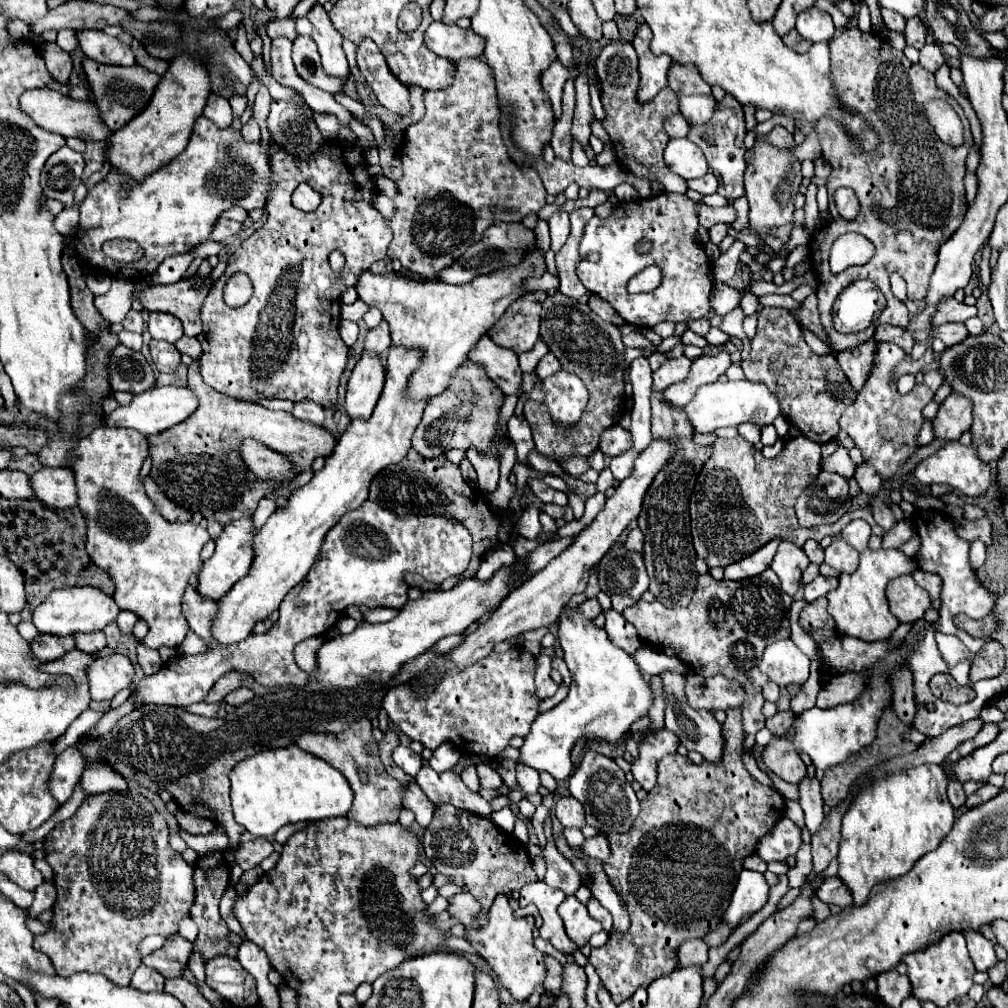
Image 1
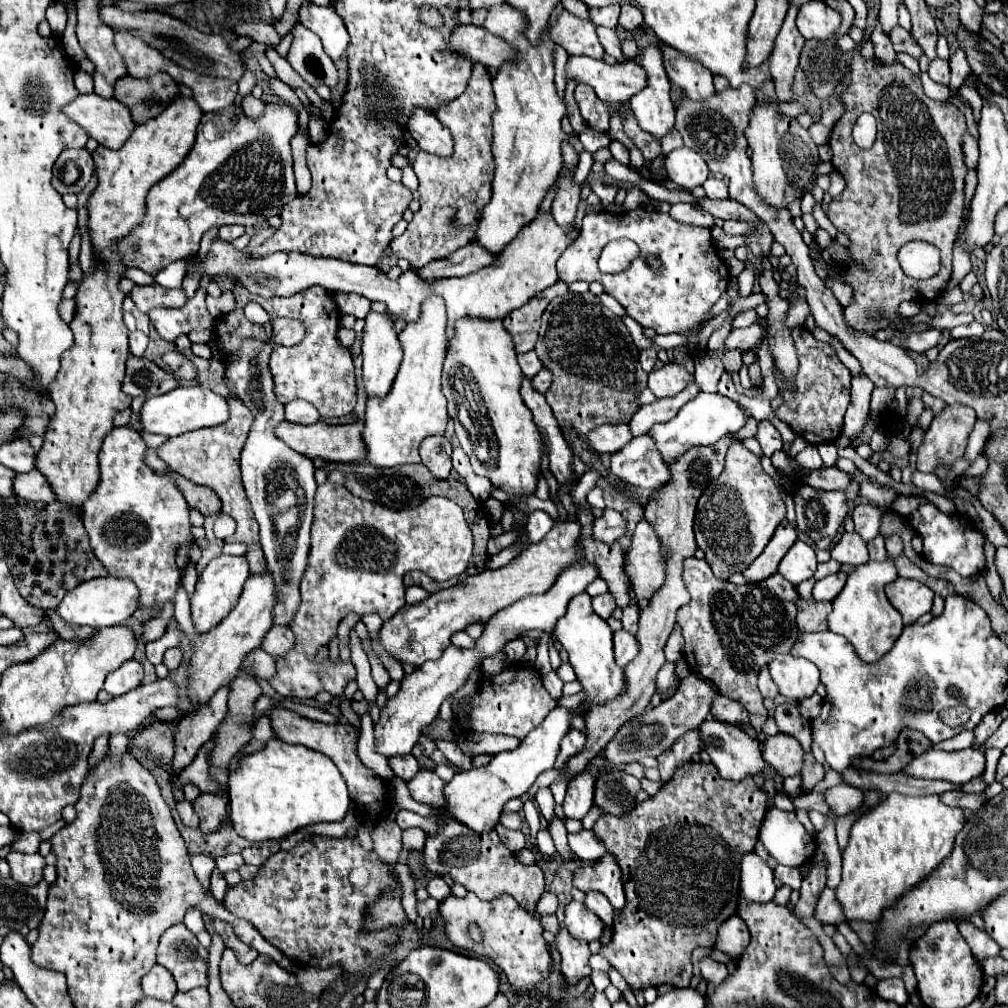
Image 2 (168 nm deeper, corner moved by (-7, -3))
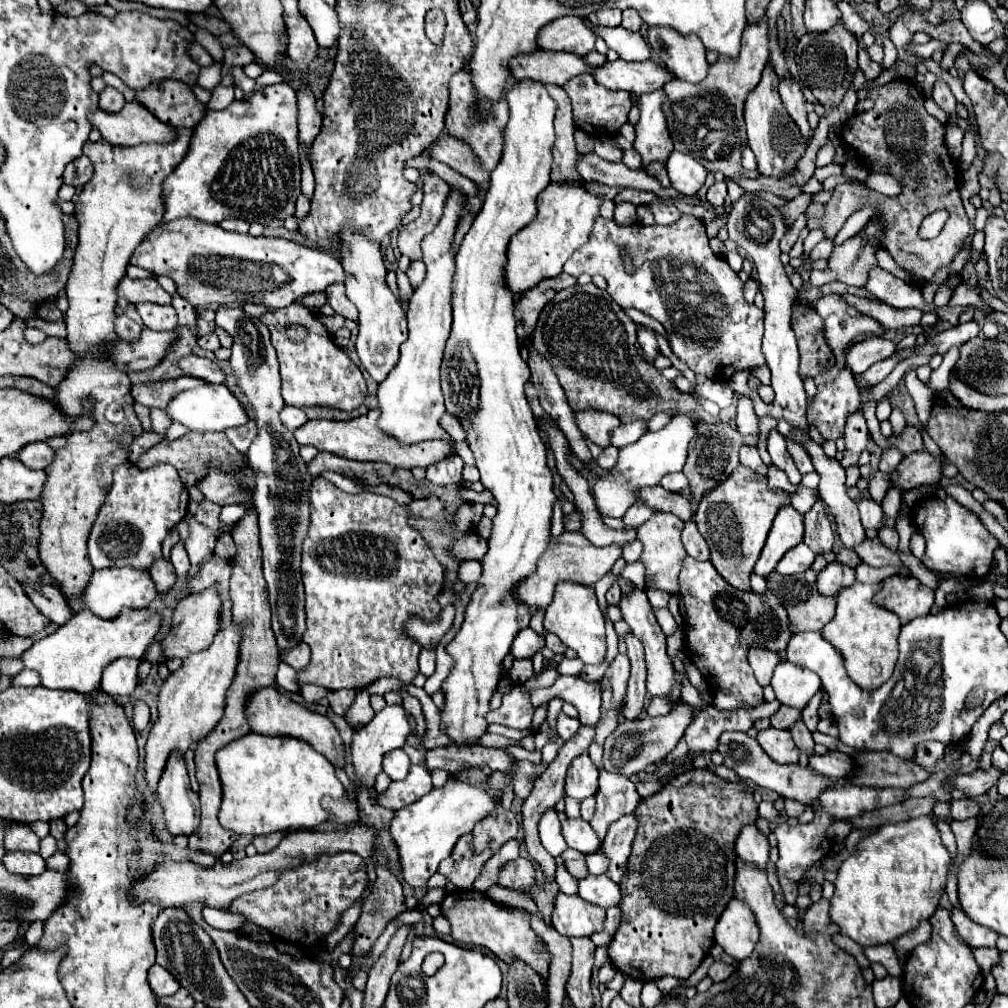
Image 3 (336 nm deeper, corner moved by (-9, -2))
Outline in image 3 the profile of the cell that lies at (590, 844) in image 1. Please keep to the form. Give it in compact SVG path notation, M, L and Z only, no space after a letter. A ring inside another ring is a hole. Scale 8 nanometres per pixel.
M567 818L563 822L563 838L569 848L579 850L583 854L593 854L601 846L601 840L595 834L595 830L591 828L591 824L581 818L577 818L577 820Z

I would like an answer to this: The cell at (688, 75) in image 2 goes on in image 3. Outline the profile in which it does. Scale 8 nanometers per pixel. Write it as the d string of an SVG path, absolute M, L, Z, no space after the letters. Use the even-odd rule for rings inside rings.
M651 26L649 44L653 54L675 74L675 78L699 84L707 76L709 64L705 60L705 46L701 46L697 36L681 36L671 28Z

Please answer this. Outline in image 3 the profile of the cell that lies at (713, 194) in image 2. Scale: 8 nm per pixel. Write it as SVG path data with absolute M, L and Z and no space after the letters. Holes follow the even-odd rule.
M715 182L713 186L709 186L707 190L707 200L713 204L713 206L723 206L727 198L727 182Z

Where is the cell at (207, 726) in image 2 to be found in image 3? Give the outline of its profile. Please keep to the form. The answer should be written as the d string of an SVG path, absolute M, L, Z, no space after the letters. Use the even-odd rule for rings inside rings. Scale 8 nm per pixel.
M173 752L159 780L159 798L171 834L193 834L199 824L199 796L189 786L183 752Z

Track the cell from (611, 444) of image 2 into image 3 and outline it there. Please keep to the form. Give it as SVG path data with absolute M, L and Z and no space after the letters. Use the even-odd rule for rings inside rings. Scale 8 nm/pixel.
M597 410L577 412L575 420L583 436L601 448L607 448L611 444L611 434L621 424L613 414L605 414Z

